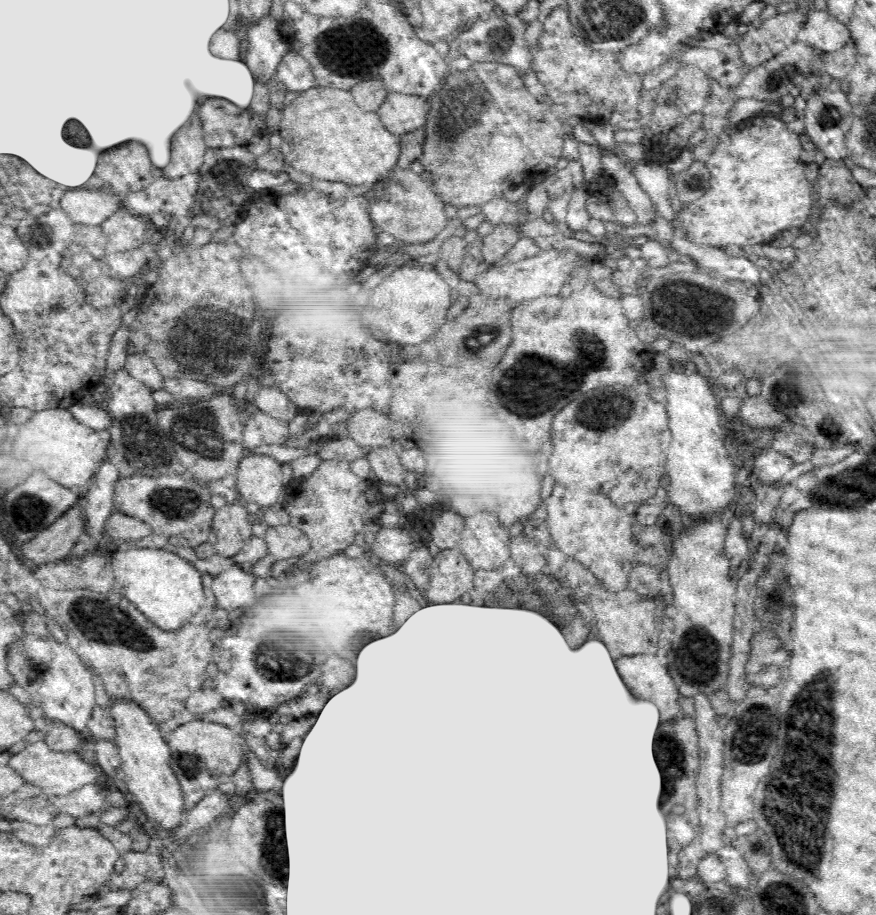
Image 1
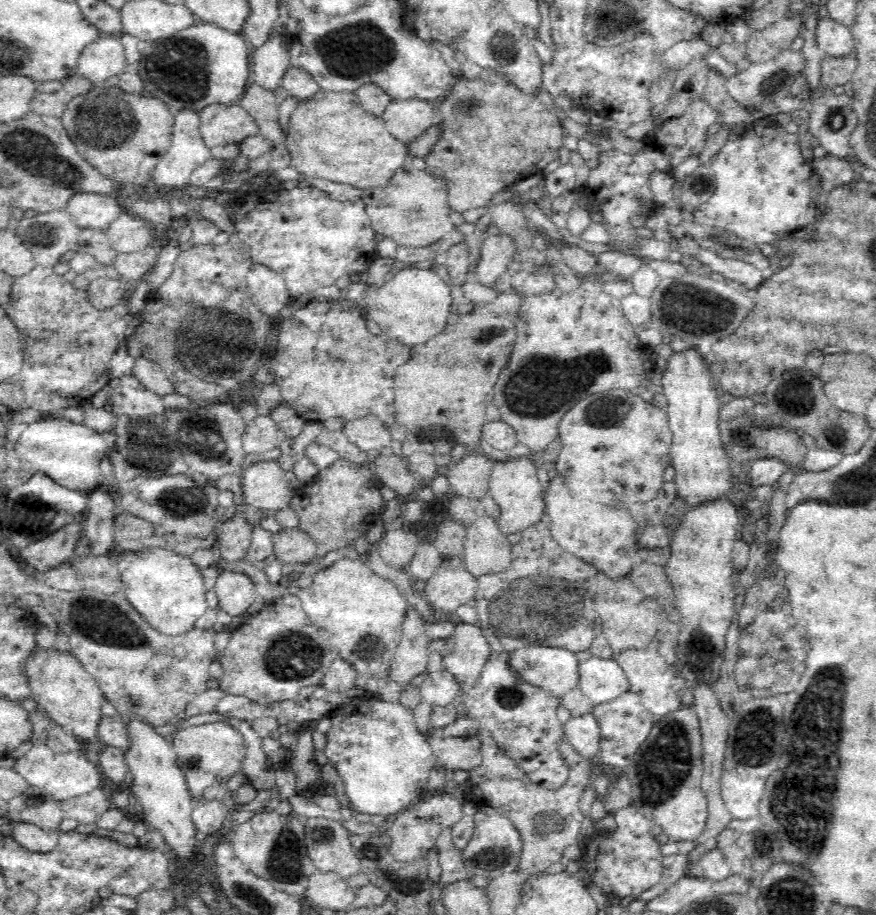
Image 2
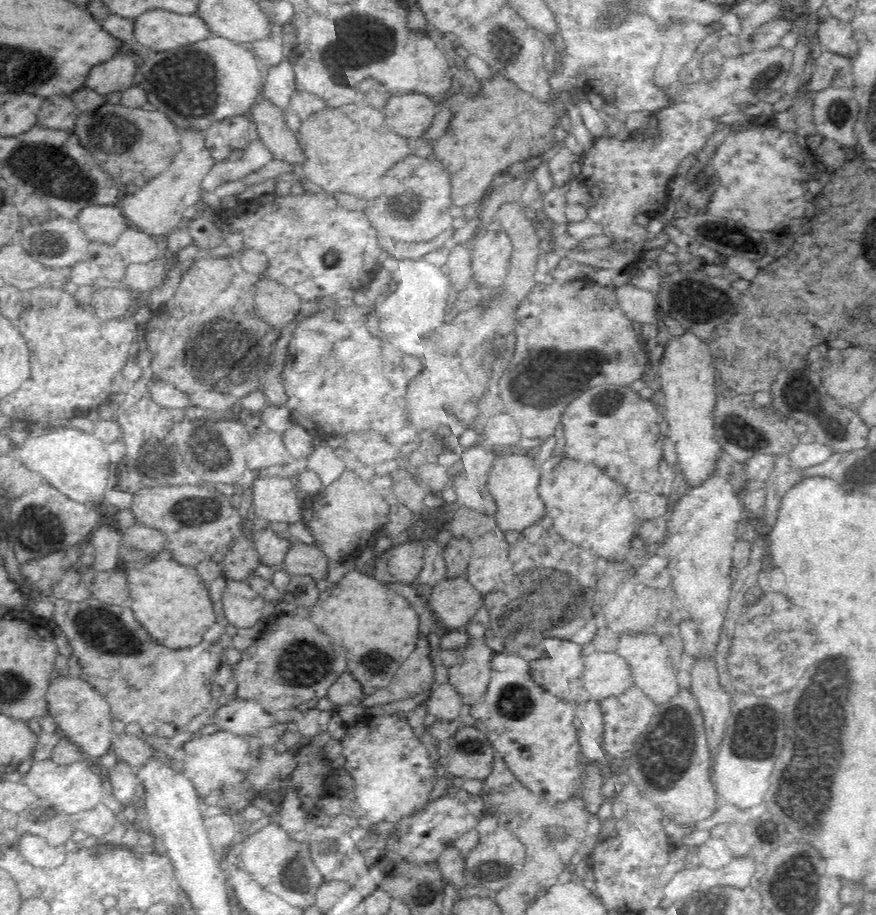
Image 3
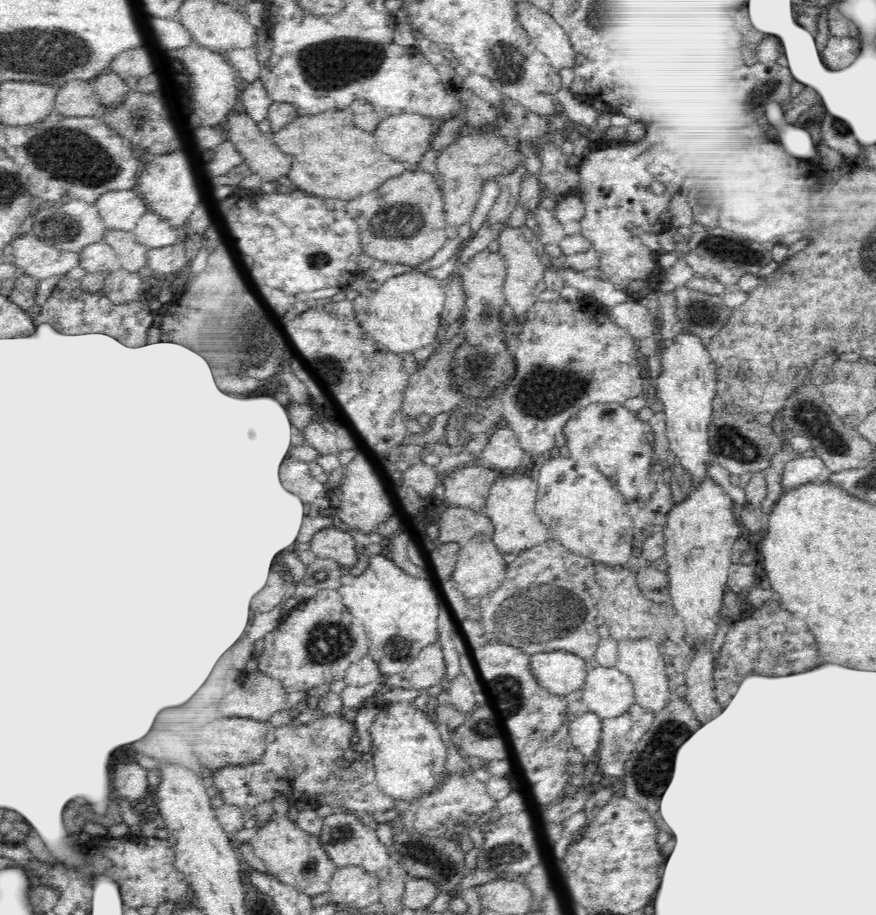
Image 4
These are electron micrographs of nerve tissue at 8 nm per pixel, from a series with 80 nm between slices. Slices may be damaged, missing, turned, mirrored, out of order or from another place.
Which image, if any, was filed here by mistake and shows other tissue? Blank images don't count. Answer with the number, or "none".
none

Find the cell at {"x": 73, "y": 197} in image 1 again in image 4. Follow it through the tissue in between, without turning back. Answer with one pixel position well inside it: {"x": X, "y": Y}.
{"x": 121, "y": 209}

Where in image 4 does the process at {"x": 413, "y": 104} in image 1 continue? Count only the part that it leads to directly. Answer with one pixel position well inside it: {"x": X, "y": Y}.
{"x": 407, "y": 136}

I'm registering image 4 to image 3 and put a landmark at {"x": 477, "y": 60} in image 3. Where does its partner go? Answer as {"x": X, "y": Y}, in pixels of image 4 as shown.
{"x": 471, "y": 74}

